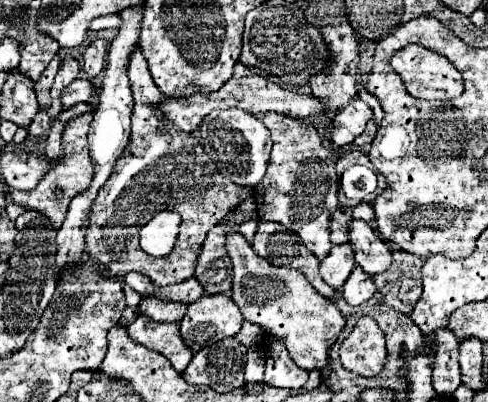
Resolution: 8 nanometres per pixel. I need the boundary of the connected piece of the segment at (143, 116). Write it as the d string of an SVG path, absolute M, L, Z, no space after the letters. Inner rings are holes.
M134 47L128 63L128 77L134 97L132 113L132 137L124 155L116 161L112 175L100 189L86 233L86 251L92 259L106 265L106 269L124 277L128 271L140 271L152 279L152 283L164 287L186 281L194 275L194 261L206 233L232 209L236 209L252 191L234 185L228 177L218 175L214 163L204 153L200 141L194 135L186 135L174 129L158 111L156 103L164 99L154 85L148 63L140 47ZM174 211L182 217L176 245L166 257L152 257L138 245L138 233L156 213ZM118 221L124 225L118 227Z

